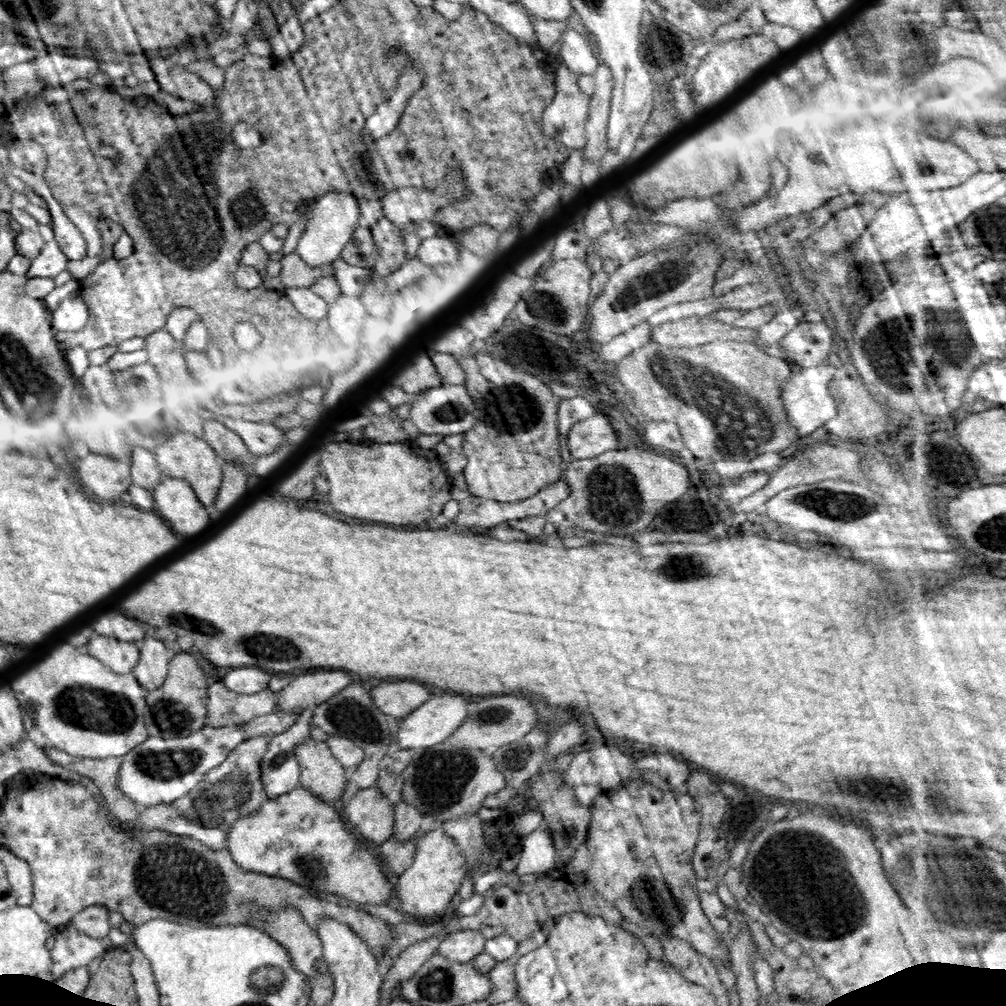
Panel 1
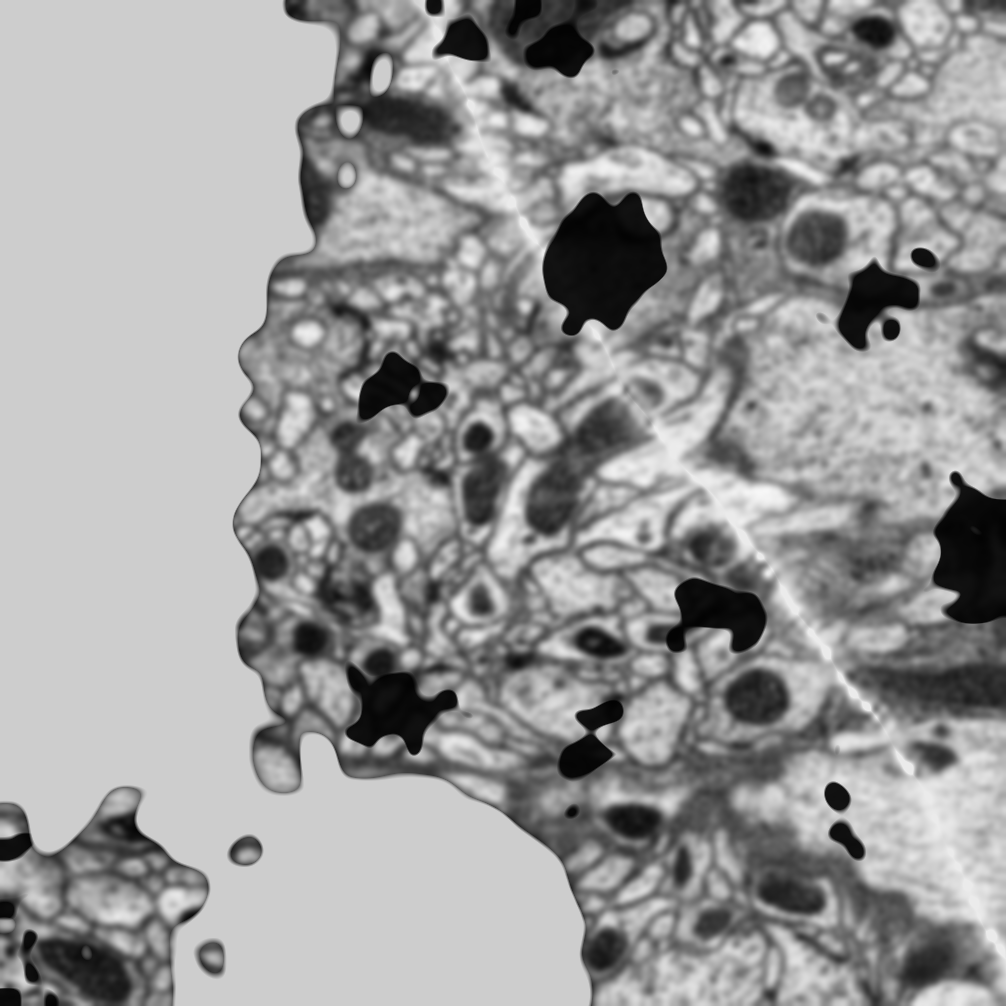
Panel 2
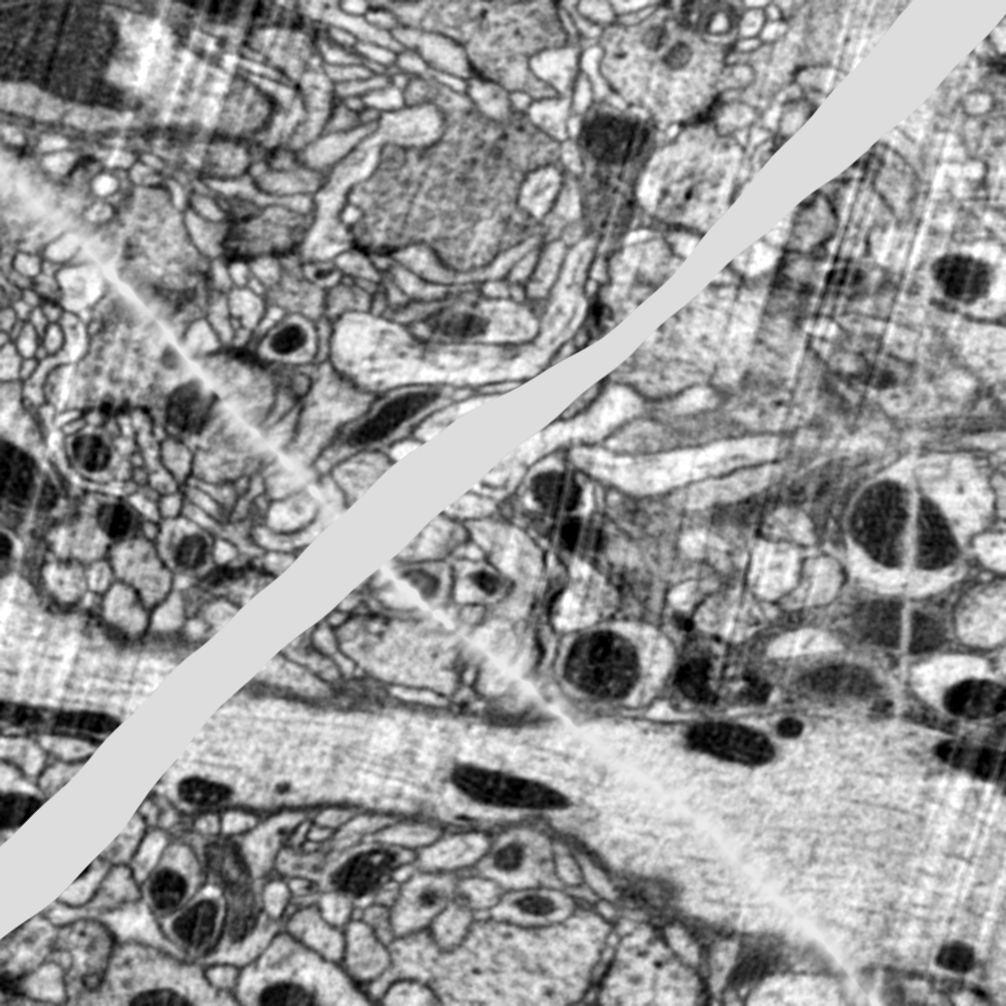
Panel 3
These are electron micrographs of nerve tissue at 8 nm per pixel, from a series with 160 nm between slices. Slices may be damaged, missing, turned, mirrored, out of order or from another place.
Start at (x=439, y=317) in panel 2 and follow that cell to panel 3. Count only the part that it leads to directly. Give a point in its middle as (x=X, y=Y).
(x=304, y=180)

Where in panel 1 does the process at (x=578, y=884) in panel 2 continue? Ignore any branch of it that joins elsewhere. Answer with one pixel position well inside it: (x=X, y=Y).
(x=396, y=700)

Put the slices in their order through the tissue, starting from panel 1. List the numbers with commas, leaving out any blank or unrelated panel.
1, 3, 2

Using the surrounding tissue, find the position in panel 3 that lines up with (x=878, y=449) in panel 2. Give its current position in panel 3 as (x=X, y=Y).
(x=737, y=430)

